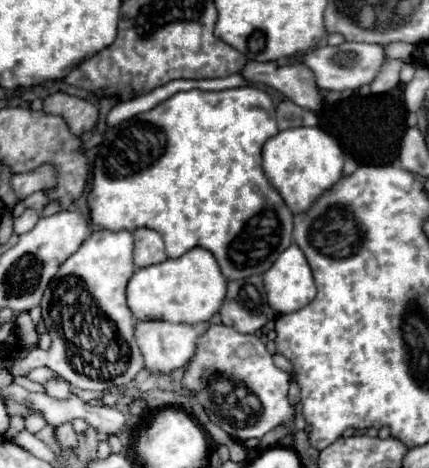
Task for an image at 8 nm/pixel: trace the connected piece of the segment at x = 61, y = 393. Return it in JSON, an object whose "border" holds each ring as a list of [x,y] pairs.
{"border":[[[60,377],[48,379],[48,381],[44,383],[44,389],[46,389],[50,395],[54,395],[56,399],[66,399],[66,395],[70,395],[70,385],[68,385],[64,379],[60,379]]]}

